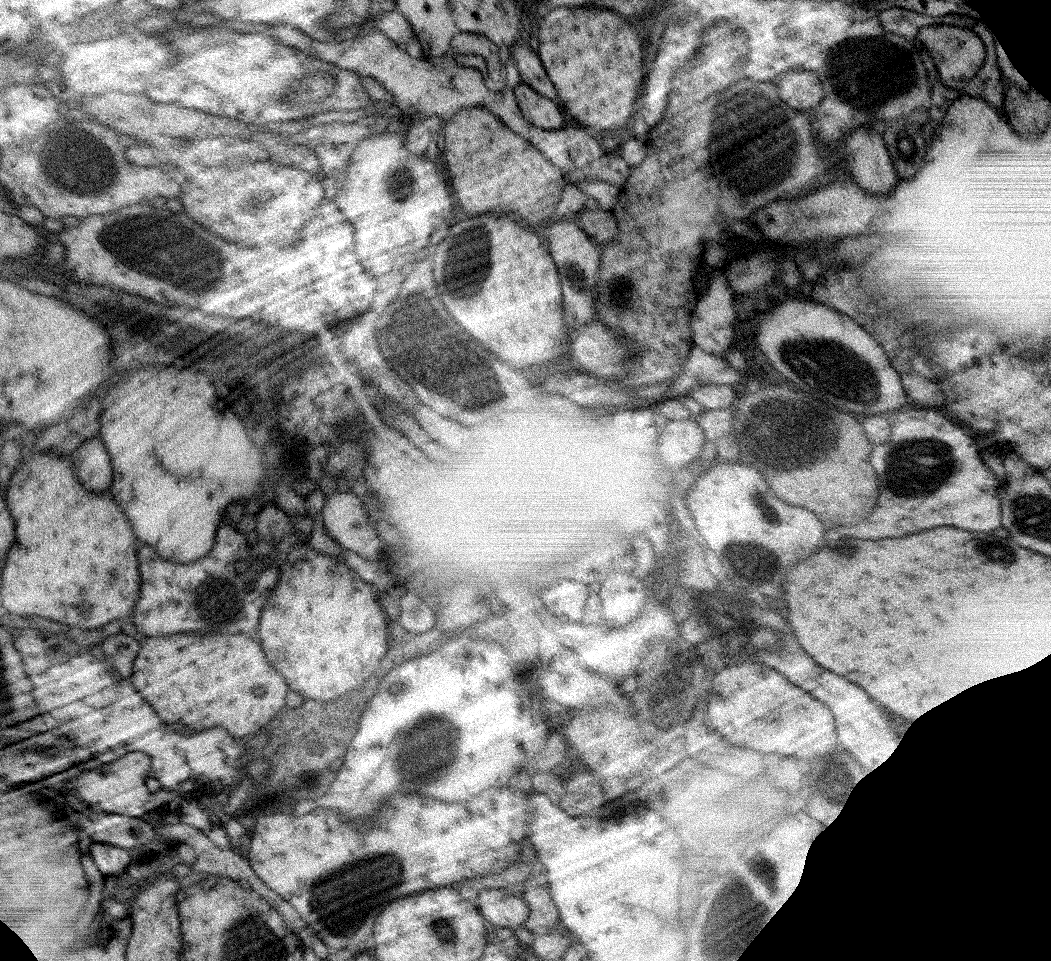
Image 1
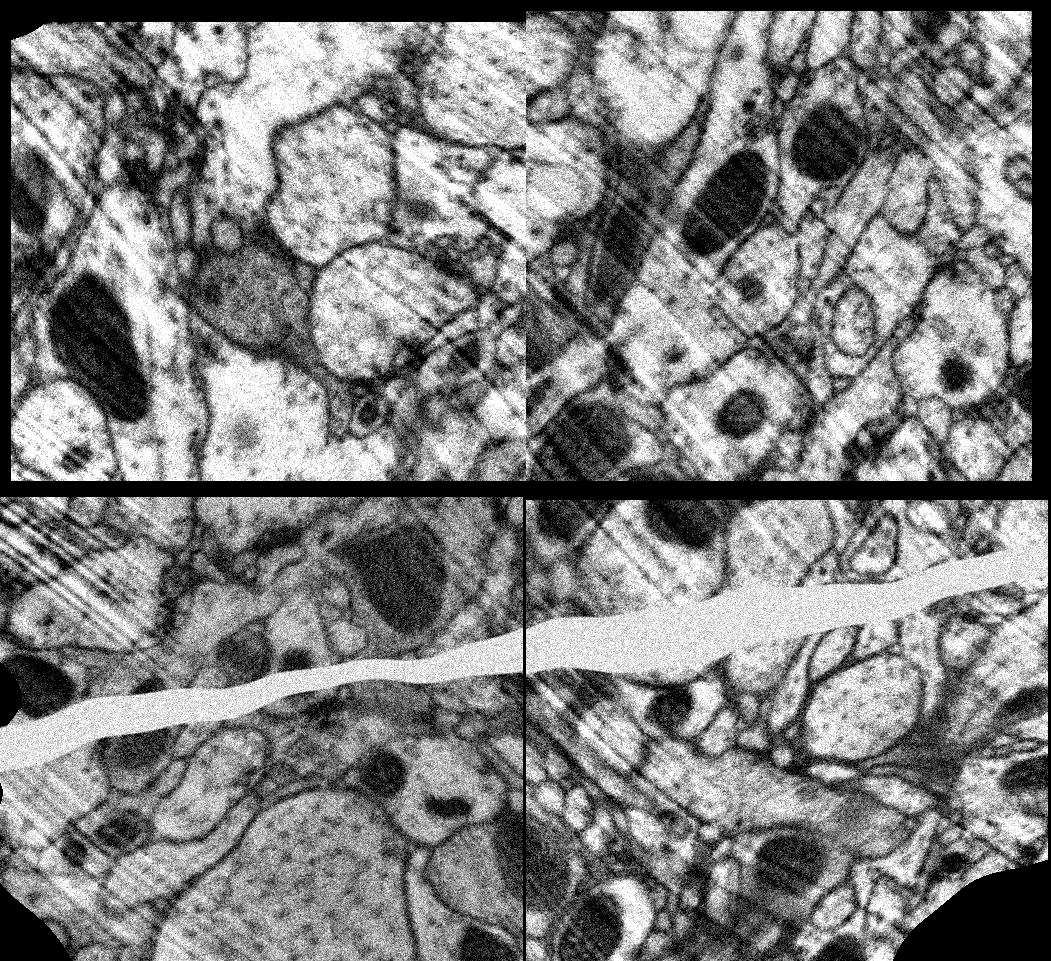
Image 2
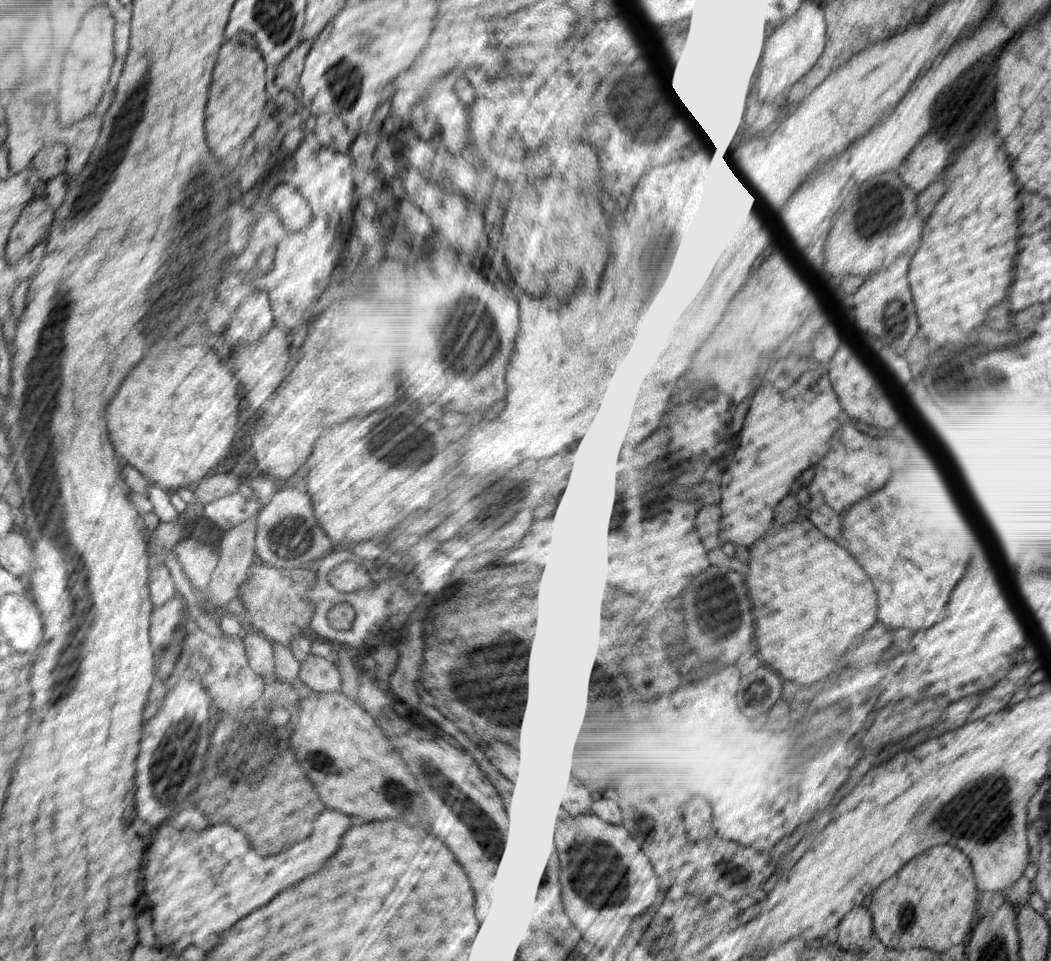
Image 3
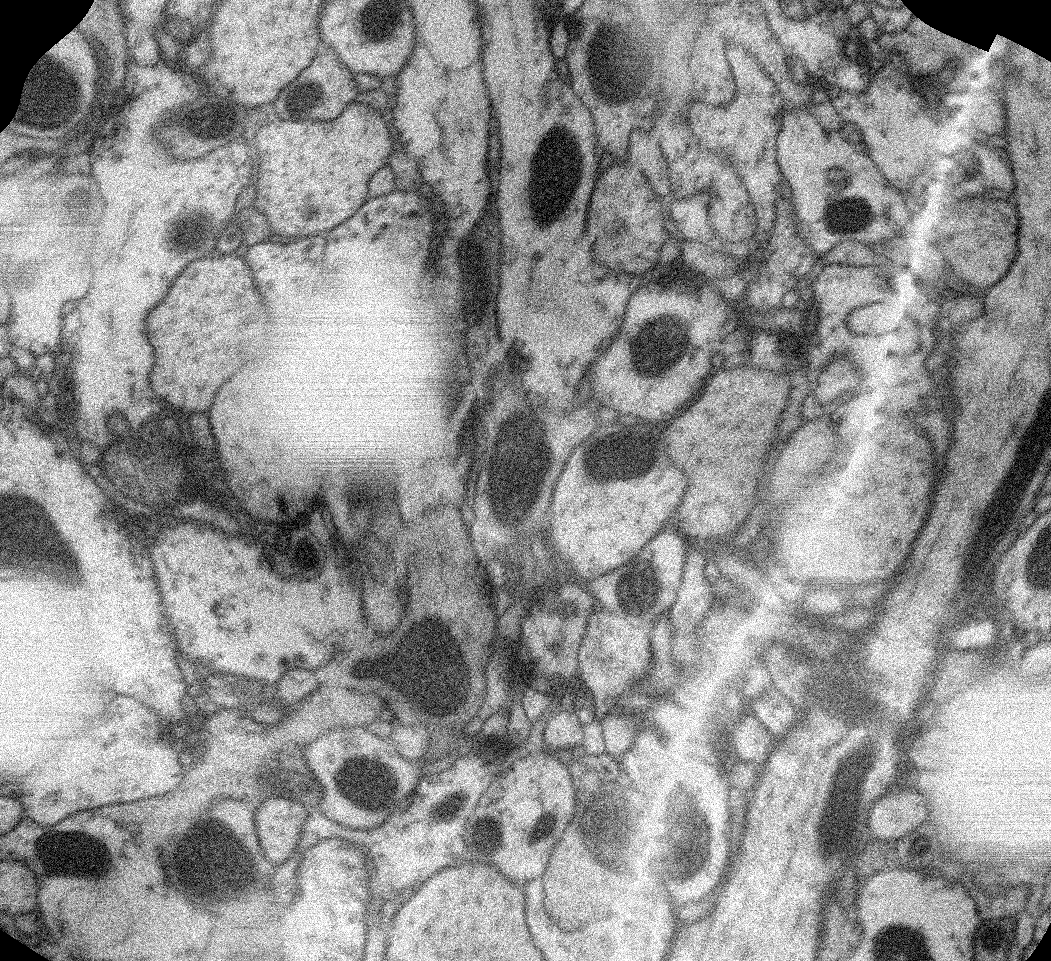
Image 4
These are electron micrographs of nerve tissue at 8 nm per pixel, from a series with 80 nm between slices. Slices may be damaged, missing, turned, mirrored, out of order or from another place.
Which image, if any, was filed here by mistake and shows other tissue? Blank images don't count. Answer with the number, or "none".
none

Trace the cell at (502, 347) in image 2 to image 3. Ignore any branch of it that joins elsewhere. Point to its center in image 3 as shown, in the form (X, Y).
(708, 516)

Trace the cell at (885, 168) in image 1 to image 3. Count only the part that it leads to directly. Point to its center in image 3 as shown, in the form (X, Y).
(16, 614)

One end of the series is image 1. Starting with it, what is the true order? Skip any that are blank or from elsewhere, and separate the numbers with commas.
1, 2, 4, 3

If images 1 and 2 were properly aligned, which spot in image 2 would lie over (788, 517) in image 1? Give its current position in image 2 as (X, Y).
(432, 821)

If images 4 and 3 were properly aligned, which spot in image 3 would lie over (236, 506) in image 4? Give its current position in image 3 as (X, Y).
(825, 688)

